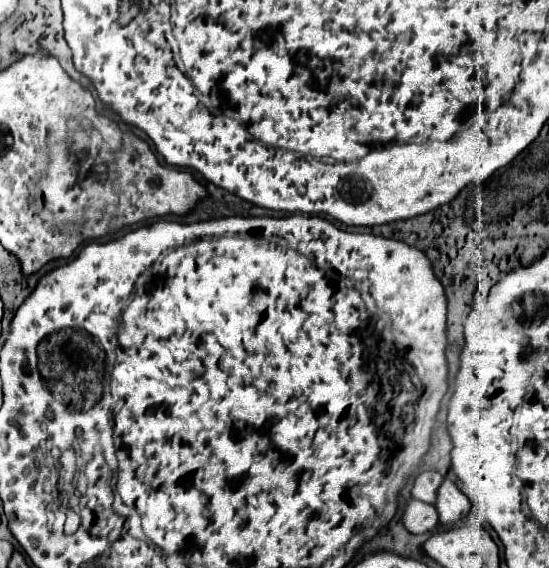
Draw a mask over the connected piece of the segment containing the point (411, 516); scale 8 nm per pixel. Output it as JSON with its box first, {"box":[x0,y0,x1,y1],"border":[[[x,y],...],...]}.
{"box":[403,499,439,535],"border":[[[411,499],[409,505],[405,507],[405,515],[403,515],[403,525],[413,533],[413,535],[421,535],[421,533],[429,533],[439,525],[439,517],[433,505],[427,505],[423,501]]]}

